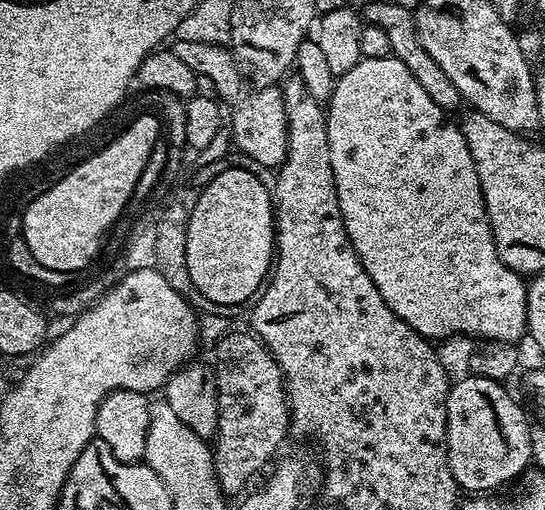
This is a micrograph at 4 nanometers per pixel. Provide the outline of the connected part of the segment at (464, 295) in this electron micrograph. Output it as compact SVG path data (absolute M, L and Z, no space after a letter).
M395 57L387 59L361 59L350 73L339 76L331 99L326 104L328 117L328 140L330 141L330 165L334 169L334 185L338 193L338 209L342 209L342 221L346 225L346 233L366 269L370 273L370 281L378 285L378 293L382 293L382 301L394 309L410 329L429 341L448 339L451 335L473 335L476 341L502 341L503 343L521 342L525 338L526 325L526 286L525 276L510 269L498 257L498 249L494 245L494 237L490 229L490 221L486 213L486 205L482 197L482 185L478 181L478 169L474 157L470 157L470 149L466 145L466 137L459 126L451 123L449 116L426 94L426 89L418 85L418 80L402 61Z

